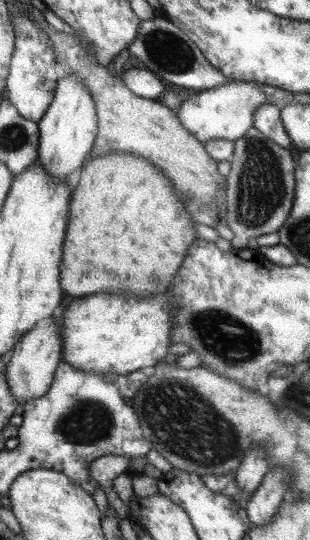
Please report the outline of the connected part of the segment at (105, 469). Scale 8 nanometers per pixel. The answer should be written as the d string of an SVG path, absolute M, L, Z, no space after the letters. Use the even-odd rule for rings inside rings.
M107 455L100 457L90 467L91 478L99 483L107 496L108 503L115 510L119 510L119 514L123 514L123 520L130 518L131 511L121 500L115 489L113 489L112 482L123 472L127 472L132 463L137 459L125 456Z

